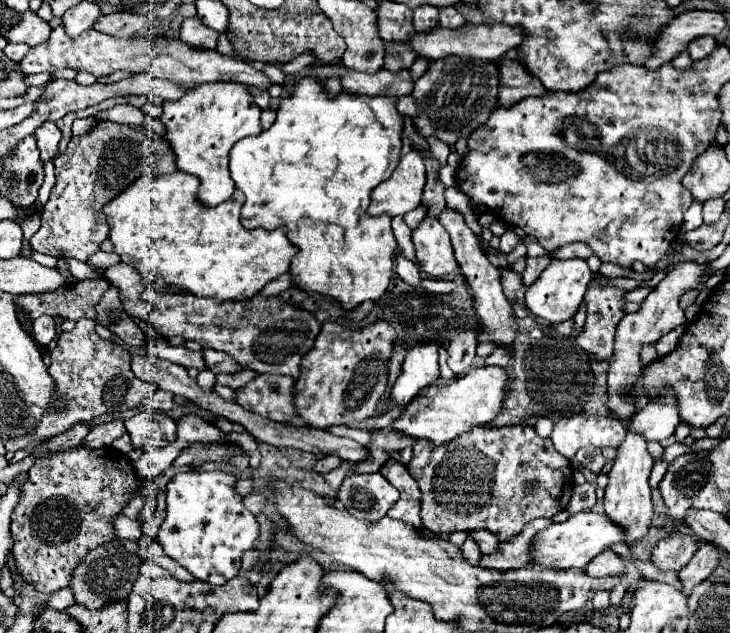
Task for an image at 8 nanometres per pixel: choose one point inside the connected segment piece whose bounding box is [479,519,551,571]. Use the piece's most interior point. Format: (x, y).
(512, 554)

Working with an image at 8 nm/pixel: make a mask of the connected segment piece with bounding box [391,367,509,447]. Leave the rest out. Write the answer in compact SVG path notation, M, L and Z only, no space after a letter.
M477 367L461 379L451 379L449 385L441 383L421 389L417 397L409 401L407 409L391 423L391 429L413 439L427 439L433 447L443 445L461 433L471 431L475 425L495 419L501 411L507 385L509 375L503 367Z

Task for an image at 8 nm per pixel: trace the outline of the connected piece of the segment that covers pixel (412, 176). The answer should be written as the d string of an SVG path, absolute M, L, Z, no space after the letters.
M411 151L399 159L393 175L377 185L371 193L369 215L405 215L421 203L425 185L425 163L419 151Z

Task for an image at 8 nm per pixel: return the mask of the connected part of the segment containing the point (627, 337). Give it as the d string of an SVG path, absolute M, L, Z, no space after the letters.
M681 263L675 269L671 269L657 285L657 289L641 303L641 309L635 313L627 313L619 325L617 325L617 333L615 333L615 351L613 351L613 359L611 359L611 367L609 367L609 375L607 375L607 401L605 407L609 413L613 413L617 419L621 421L629 421L635 413L637 407L635 403L631 403L627 397L635 393L637 381L641 377L641 347L649 345L649 343L657 343L665 333L681 327L687 323L683 309L679 307L679 297L687 291L687 289L697 289L699 287L699 279L703 277L707 265L697 265L697 263Z

